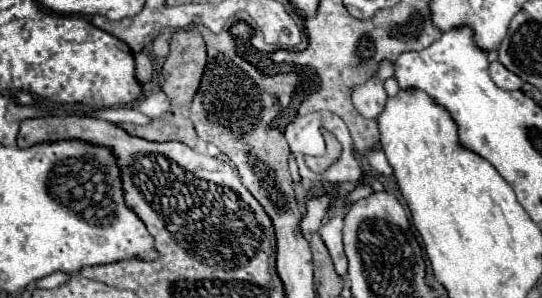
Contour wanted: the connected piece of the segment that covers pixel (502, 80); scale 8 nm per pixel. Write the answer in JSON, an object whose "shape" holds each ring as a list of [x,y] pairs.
{"shape":[[[498,60],[490,64],[490,76],[502,90],[520,90],[522,88],[522,80],[516,74],[512,74],[510,70],[506,70]]]}

